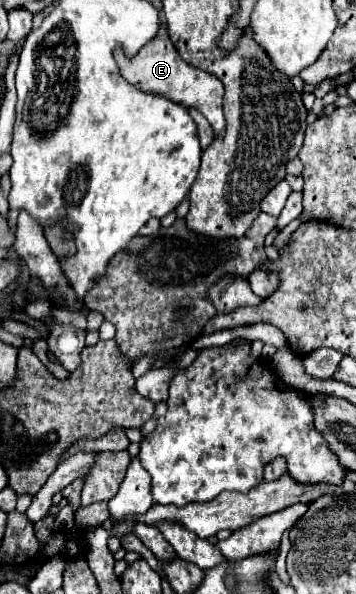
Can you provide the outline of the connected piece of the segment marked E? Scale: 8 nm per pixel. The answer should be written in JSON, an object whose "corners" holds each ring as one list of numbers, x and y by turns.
{"corners":[[161,27,157,37,151,43,147,43,133,59,127,59,121,51,117,51,115,57,117,57,117,65,119,65,119,71,125,77,125,81,129,81,131,85,135,85,137,89,141,89,145,93,163,95,165,99,171,99,173,103,185,105,187,109,197,109,199,113,205,115,205,119,211,123,211,127,215,129,217,135,225,133,225,129,223,129,225,119,223,119,223,109,221,109,221,99,223,99,221,81,183,61,179,57,179,53,175,51,173,43,169,41,167,27]]}

